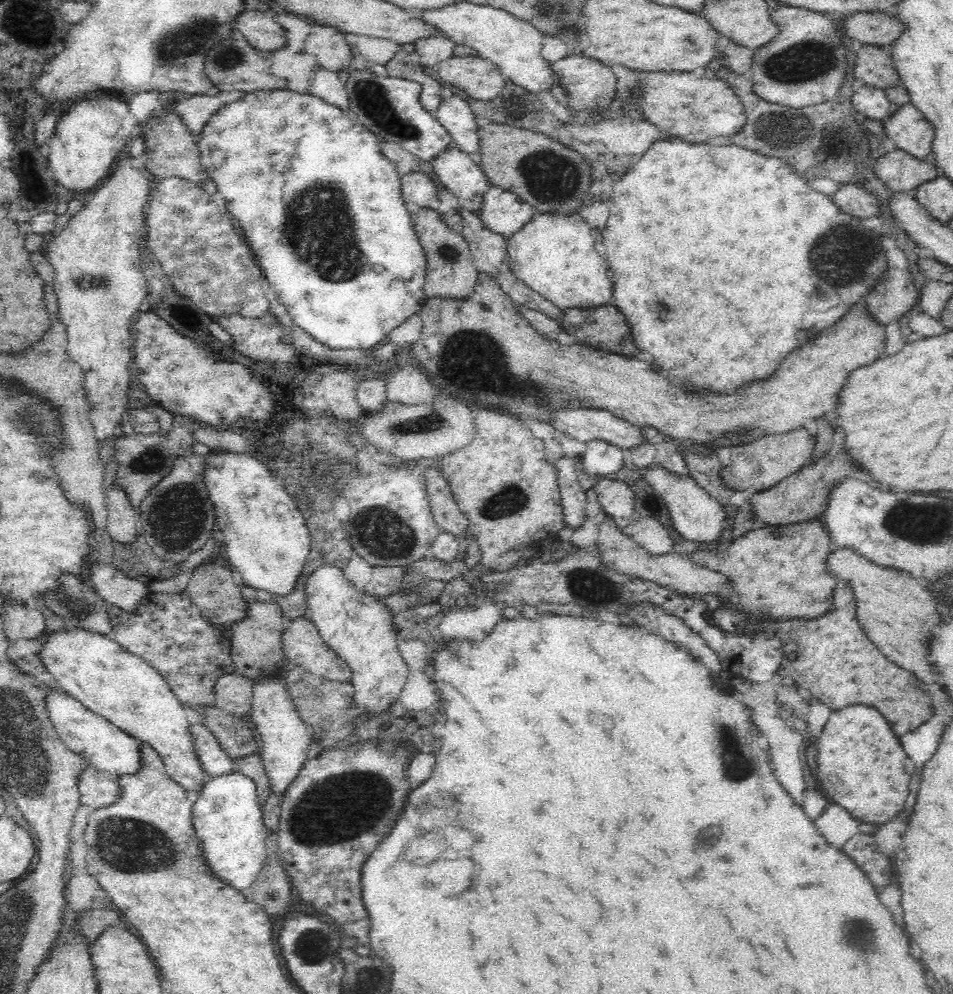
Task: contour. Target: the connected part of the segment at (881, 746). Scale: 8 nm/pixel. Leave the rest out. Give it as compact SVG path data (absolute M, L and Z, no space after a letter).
M848 706L832 712L818 742L818 776L834 802L844 806L856 820L876 824L890 822L908 796L914 762L902 750L888 720L870 706Z

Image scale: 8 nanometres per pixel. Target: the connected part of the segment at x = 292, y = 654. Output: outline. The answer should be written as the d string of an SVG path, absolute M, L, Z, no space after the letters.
M303 616L287 621L285 624L283 636L283 649L286 662L289 667L305 669L320 678L337 680L342 684L350 684L353 677L353 670L350 665L342 660L327 644L324 642L318 627L310 618Z

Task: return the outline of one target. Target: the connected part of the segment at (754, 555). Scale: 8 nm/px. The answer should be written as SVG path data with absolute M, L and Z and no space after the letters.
M814 518L786 526L755 525L745 535L732 540L721 555L715 556L714 553L702 550L688 555L699 565L721 571L731 580L732 592L720 594L722 602L713 612L714 622L724 630L742 634L744 628L749 630L753 625L753 622L746 622L752 616L767 614L769 618L790 620L818 618L826 614L833 605L834 592L839 581L830 572L828 562L835 547L822 518Z

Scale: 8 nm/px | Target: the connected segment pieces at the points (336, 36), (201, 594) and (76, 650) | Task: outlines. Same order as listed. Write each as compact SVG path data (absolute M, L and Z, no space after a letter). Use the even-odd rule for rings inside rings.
M310 21L310 34L302 51L316 55L320 68L332 72L346 68L352 60L352 46L346 42L344 33L334 25Z
M204 562L191 574L190 590L198 590L198 598L191 596L195 606L200 609L206 621L212 623L218 629L230 628L238 621L248 620L249 600L242 597L239 591L240 585L234 584L234 571L216 563ZM210 594L216 594L212 596Z
M67 629L48 634L44 648L39 652L49 676L64 693L80 701L88 710L99 714L118 726L131 737L150 745L161 757L170 779L174 779L186 792L199 792L208 775L199 761L187 712L166 679L138 655L130 654L117 641L86 629Z

